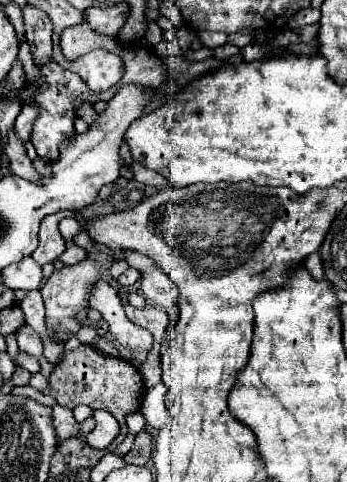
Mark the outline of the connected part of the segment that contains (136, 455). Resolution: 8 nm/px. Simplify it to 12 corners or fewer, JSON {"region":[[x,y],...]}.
{"region":[[148,431],[136,435],[124,461],[146,465],[152,451],[152,435]]}

